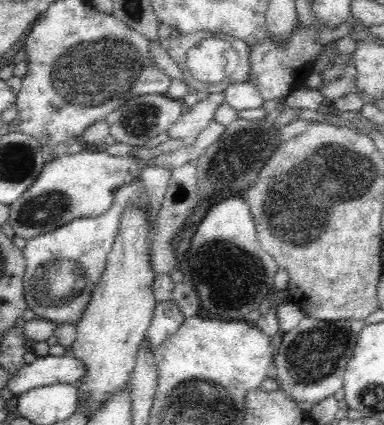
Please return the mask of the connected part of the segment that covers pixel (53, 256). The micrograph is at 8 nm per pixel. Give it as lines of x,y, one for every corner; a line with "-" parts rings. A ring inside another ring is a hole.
133,180
129,185
117,188
114,204
101,216
77,218
51,232
27,240
25,247
22,248
26,261
23,289
25,303
36,317
53,322
55,325
76,326
82,320
93,290
105,271
108,254
111,252
122,214
129,205
139,207
149,217
151,225
149,237
152,240
157,214
150,212
150,200
141,180

